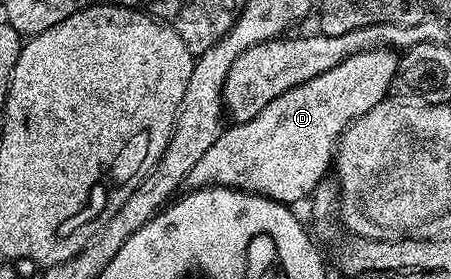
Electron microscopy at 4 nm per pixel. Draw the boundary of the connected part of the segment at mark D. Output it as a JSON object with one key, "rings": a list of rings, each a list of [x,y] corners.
{"rings":[[[388,47],[358,51],[358,55],[350,55],[342,63],[338,63],[338,67],[330,67],[330,71],[322,71],[322,75],[314,75],[314,79],[310,79],[306,83],[302,83],[298,87],[278,95],[278,99],[274,99],[266,107],[262,107],[262,111],[258,111],[258,115],[254,119],[229,124],[224,132],[220,133],[218,139],[214,139],[214,144],[205,151],[202,159],[198,159],[198,163],[194,163],[194,167],[190,167],[190,175],[186,182],[187,188],[189,190],[210,189],[213,185],[221,185],[227,189],[240,189],[243,193],[257,193],[263,197],[280,201],[283,205],[289,207],[296,207],[299,201],[307,202],[311,198],[312,192],[318,187],[318,183],[329,176],[330,170],[334,165],[336,142],[340,140],[340,136],[348,128],[348,124],[351,121],[357,121],[362,115],[366,115],[366,111],[370,111],[370,107],[374,107],[380,101],[383,101],[385,97],[389,96],[392,80],[396,74],[399,62],[400,57]]]}

